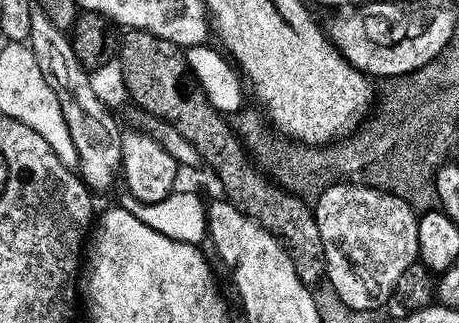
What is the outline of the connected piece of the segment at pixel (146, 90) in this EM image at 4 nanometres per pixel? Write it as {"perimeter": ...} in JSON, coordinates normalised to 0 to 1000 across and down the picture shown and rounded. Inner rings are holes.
{"perimeter":[[[281,90],[272,105],[272,118],[257,130],[257,192],[261,180],[279,291],[298,316],[296,328],[366,375],[429,461],[442,511],[453,511],[479,548],[486,610],[619,752],[664,885],[680,892],[704,876],[710,861],[706,762],[682,641],[551,511],[499,368],[458,322],[442,272],[414,235],[403,158],[394,146],[318,93]]]}

